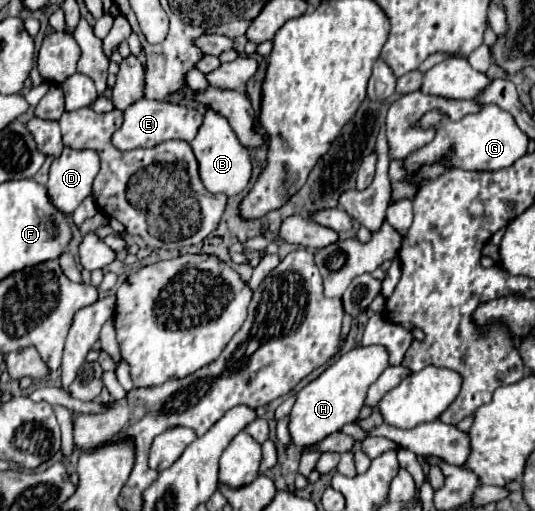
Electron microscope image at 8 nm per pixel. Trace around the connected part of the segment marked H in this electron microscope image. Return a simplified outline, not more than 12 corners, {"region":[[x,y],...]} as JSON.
{"region":[[356,347],[296,393],[292,443],[308,447],[356,421],[388,367]]}

